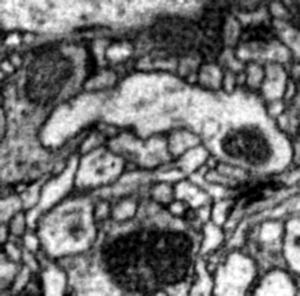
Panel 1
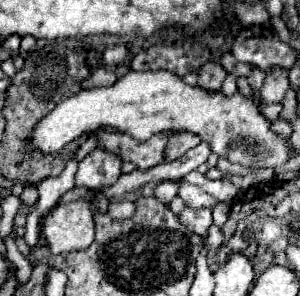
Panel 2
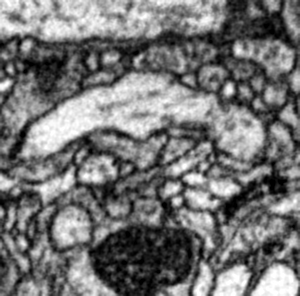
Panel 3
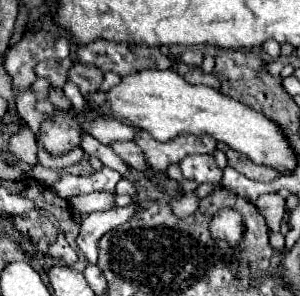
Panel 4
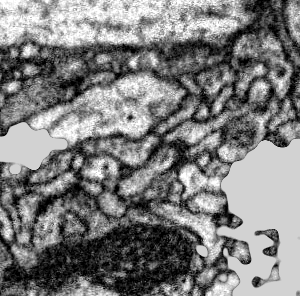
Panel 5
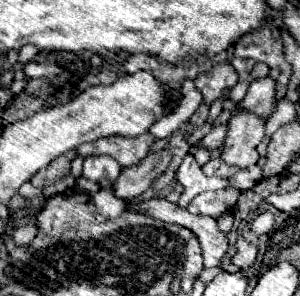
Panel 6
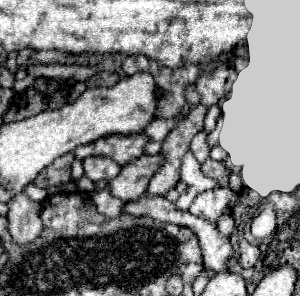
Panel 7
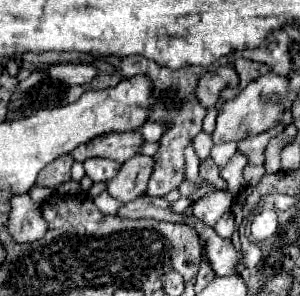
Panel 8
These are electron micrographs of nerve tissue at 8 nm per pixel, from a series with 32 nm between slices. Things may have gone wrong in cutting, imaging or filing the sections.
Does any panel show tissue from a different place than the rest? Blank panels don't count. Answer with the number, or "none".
none

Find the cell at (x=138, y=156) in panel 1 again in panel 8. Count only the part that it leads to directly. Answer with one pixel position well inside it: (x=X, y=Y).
(x=119, y=147)

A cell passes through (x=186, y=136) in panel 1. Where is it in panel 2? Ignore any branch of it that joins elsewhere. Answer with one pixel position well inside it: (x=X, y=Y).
(x=180, y=143)

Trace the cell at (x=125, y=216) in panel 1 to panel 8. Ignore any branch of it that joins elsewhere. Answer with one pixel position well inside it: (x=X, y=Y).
(x=109, y=206)

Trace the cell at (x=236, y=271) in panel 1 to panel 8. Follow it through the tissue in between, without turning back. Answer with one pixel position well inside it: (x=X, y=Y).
(x=227, y=295)

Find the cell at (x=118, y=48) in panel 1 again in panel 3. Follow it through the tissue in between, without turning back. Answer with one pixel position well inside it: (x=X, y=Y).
(x=108, y=59)

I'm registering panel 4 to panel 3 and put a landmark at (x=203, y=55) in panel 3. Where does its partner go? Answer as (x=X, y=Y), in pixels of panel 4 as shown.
(x=96, y=55)

